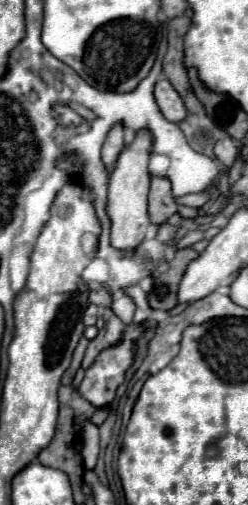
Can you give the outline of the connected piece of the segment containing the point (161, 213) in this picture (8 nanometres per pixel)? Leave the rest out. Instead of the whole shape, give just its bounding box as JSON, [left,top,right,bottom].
[149,179,177,225]

